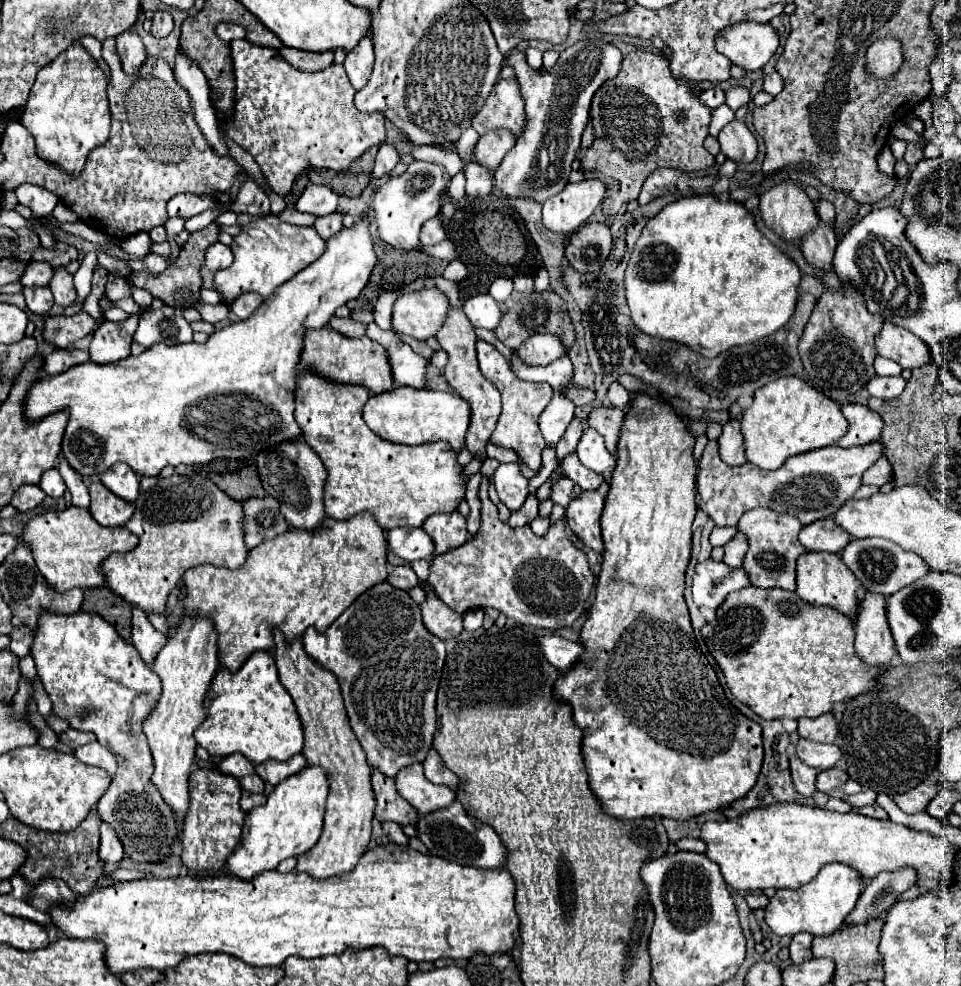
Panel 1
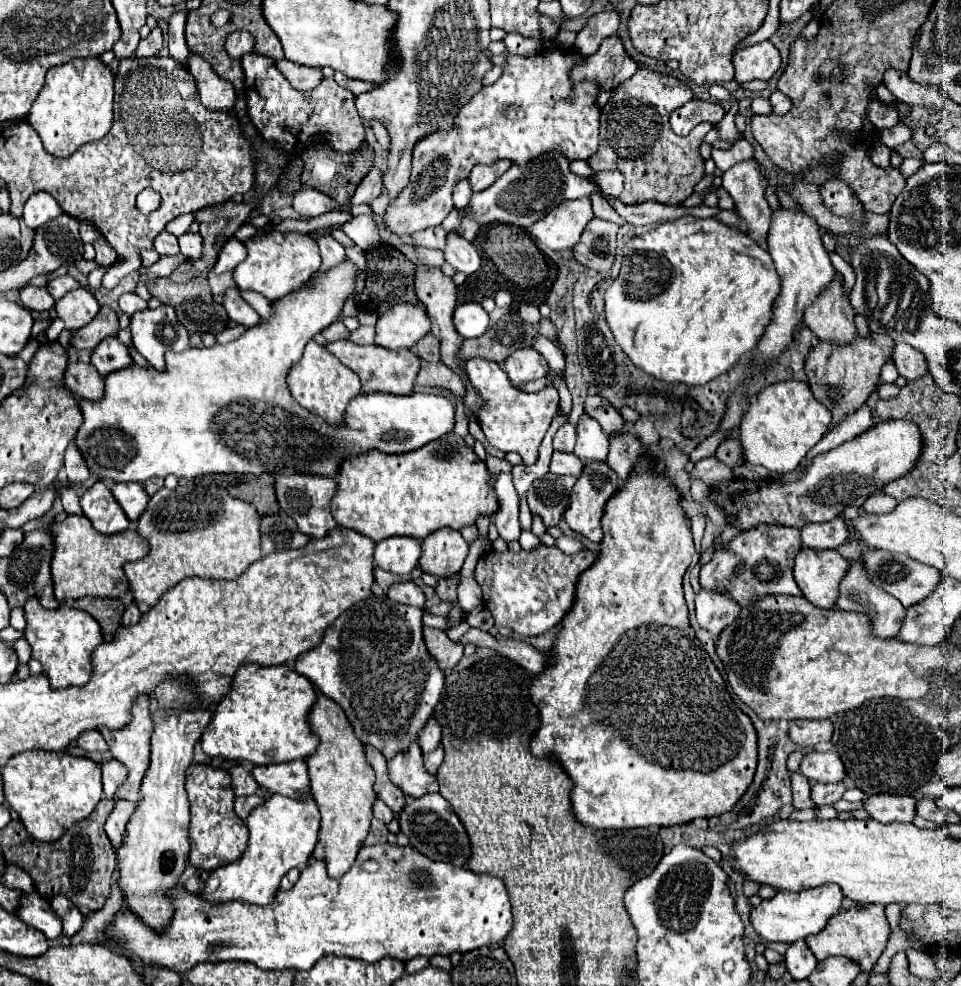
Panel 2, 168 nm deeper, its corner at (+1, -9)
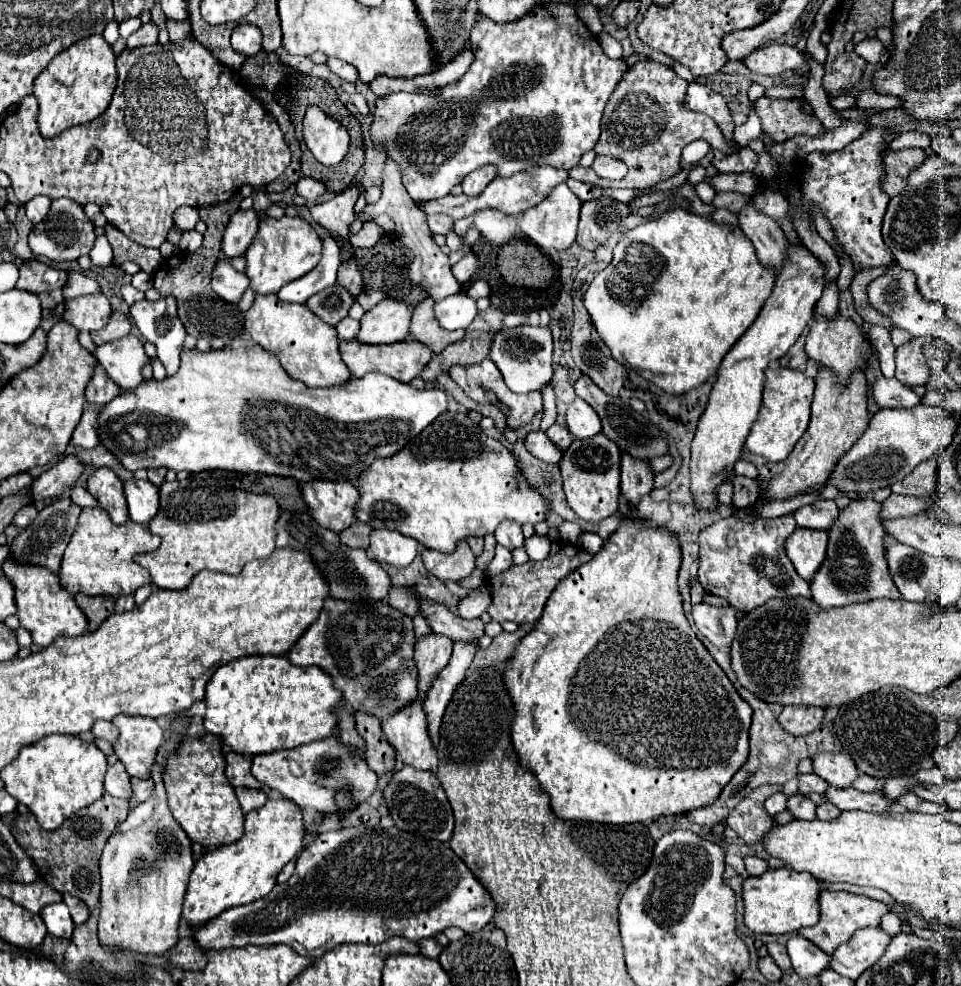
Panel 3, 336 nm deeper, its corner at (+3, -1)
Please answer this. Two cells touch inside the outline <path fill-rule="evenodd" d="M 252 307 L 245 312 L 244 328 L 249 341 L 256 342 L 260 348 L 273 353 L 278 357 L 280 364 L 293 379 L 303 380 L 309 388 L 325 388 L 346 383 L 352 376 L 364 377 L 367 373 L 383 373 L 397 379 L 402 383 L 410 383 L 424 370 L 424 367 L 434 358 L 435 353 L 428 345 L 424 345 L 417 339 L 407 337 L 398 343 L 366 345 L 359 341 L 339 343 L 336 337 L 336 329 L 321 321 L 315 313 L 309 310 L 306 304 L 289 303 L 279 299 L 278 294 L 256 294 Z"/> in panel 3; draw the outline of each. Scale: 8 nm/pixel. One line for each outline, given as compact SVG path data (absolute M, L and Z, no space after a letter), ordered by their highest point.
M256 294L252 307L245 312L244 328L249 341L256 342L260 348L278 357L280 364L293 379L303 380L309 388L325 388L346 383L353 375L342 360L339 352L339 342L336 329L321 321L306 304L289 303L279 299L278 294Z
M410 335L404 341L391 344L366 345L355 340L339 343L339 352L349 369L349 373L354 377L364 377L367 373L377 372L393 377L402 383L410 383L424 370L424 367L430 363L435 355L433 349L421 341L411 338Z

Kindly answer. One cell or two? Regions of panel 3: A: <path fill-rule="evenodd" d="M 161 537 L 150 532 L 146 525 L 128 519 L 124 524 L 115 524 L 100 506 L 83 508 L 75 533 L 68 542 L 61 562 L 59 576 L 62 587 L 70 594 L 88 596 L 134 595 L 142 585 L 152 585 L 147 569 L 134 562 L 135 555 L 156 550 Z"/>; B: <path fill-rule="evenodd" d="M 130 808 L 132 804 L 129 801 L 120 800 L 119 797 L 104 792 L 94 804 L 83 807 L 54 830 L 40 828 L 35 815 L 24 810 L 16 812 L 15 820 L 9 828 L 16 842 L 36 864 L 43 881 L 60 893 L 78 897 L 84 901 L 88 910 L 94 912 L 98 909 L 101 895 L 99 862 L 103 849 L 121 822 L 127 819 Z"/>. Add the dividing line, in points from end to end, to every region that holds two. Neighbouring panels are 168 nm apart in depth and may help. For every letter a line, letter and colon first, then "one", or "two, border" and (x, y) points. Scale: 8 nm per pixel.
A: one
B: one

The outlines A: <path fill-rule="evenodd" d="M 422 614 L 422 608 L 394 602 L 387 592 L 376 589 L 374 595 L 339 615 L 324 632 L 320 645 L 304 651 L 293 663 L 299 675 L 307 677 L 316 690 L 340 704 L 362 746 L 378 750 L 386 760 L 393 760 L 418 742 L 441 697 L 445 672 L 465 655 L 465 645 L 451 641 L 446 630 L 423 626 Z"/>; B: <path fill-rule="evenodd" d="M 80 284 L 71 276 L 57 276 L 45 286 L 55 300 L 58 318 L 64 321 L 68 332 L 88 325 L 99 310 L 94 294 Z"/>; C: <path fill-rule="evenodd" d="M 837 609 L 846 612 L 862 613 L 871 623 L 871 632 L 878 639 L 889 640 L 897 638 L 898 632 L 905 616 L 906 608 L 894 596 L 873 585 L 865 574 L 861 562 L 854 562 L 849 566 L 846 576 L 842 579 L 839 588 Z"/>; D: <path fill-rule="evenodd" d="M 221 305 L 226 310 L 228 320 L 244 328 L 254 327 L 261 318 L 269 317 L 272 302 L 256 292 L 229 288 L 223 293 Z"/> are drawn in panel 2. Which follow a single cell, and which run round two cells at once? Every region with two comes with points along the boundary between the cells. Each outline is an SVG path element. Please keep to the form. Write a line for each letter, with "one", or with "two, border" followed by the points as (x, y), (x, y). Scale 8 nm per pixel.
A: two, border (423, 626), (422, 638), (425, 647), (444, 672)
B: two, border (81, 286), (71, 289), (55, 301)
C: one
D: two, border (239, 290), (239, 294), (261, 317)

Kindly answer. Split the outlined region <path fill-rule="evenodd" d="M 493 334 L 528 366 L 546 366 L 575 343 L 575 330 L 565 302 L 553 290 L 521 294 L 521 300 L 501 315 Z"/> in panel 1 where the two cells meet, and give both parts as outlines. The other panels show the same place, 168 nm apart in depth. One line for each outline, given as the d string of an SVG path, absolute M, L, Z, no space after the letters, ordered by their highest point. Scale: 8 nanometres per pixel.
M551 289L544 292L532 291L521 294L521 300L514 306L507 308L507 312L502 314L501 319L499 319L498 327L493 330L497 340L500 340L502 344L514 352L527 338L540 333L558 336L566 349L571 348L571 345L575 343L575 330L571 317L567 313L566 304Z
M540 333L527 338L516 348L515 353L528 366L546 366L566 355L567 349L558 336Z

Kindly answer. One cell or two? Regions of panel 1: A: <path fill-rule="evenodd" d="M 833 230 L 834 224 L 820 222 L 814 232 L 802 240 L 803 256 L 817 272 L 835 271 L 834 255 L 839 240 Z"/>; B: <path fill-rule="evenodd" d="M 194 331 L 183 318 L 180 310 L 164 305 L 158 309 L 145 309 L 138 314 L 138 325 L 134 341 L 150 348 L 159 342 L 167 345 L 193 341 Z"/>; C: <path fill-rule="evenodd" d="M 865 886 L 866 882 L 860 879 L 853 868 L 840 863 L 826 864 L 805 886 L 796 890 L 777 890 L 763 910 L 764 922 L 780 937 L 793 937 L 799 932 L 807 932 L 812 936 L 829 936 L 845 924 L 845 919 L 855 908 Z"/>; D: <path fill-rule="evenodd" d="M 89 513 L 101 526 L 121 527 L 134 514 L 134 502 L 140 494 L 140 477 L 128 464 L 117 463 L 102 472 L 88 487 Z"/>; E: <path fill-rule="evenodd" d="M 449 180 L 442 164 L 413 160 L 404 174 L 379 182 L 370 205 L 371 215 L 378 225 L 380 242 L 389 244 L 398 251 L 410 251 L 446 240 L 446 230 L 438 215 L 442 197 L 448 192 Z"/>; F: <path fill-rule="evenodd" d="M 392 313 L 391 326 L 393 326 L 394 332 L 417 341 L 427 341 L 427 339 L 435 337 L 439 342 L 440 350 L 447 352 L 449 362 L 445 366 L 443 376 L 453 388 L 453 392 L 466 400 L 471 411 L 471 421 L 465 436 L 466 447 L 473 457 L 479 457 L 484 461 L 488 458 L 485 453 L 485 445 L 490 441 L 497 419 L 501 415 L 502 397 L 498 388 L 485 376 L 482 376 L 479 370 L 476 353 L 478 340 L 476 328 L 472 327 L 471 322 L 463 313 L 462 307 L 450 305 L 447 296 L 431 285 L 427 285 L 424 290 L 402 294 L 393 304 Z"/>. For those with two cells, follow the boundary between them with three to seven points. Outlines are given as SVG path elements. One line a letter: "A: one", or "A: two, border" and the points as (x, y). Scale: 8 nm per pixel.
A: one
B: one
C: one
D: two, border (97, 479), (120, 498), (133, 503)
E: two, border (437, 216), (431, 217), (420, 228), (418, 239), (421, 246)
F: two, border (450, 305), (444, 321), (436, 331), (435, 336)

